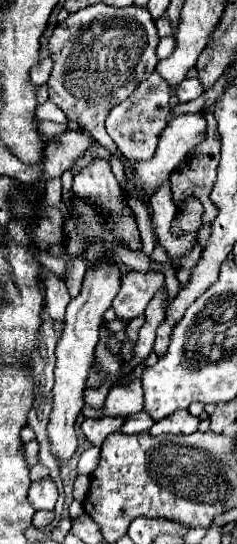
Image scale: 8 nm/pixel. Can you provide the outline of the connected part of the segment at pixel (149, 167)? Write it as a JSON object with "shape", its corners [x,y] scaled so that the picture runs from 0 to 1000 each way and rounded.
{"shape":[[[772,210],[772,213],[738,213],[713,221],[705,235],[671,246],[671,265],[654,276],[654,287],[637,294],[536,294],[519,287],[519,309],[527,309],[527,327],[536,327],[536,346],[519,349],[519,375],[544,382],[544,364],[586,368],[595,375],[629,375],[629,360],[654,357],[654,346],[671,346],[671,338],[688,338],[688,331],[713,327],[713,320],[781,294],[781,287],[840,265],[865,257],[865,235],[873,224],[857,217],[857,210]]]}

